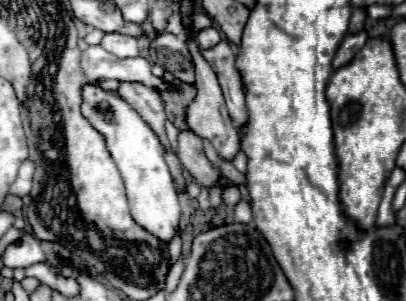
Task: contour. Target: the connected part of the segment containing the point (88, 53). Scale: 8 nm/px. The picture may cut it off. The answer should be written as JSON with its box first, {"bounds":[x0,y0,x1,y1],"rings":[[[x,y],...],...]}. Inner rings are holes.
{"bounds":[81,46,169,90],"rings":[[[87,46],[83,50],[81,68],[91,82],[95,82],[99,78],[115,78],[115,80],[127,80],[127,82],[141,82],[155,90],[169,88],[167,82],[163,82],[161,78],[151,74],[149,60],[145,60],[141,56],[117,58],[117,56],[111,56],[101,46]]]}

